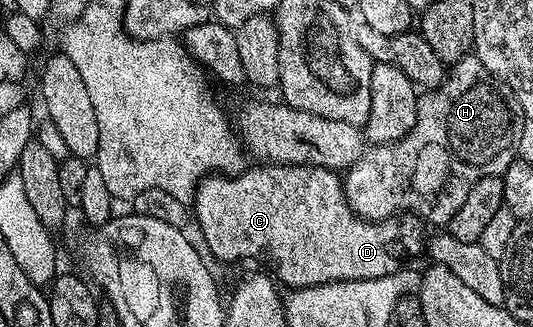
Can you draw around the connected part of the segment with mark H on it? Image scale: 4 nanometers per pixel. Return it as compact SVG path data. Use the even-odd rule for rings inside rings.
M469 56L451 63L439 86L431 87L419 95L416 103L414 128L404 138L391 142L372 144L364 155L348 167L343 175L345 199L353 213L359 218L373 223L385 218L394 218L401 212L418 212L425 223L446 224L462 200L470 193L470 188L482 180L482 176L503 175L514 157L512 151L512 110L505 87L475 56Z

